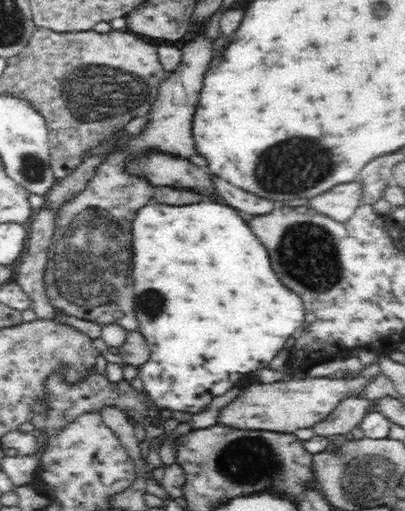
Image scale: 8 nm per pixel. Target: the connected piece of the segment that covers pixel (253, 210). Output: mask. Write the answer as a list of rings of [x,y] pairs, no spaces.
[[[210,173],[210,178],[212,182],[214,182],[214,192],[218,194],[222,200],[226,200],[228,206],[242,210],[242,213],[258,214],[258,216],[270,214],[270,212],[275,210],[276,204],[272,202],[272,200],[260,198],[260,196],[256,196],[256,194],[228,184],[228,182],[222,180],[222,178],[212,178],[212,176],[212,173]]]

